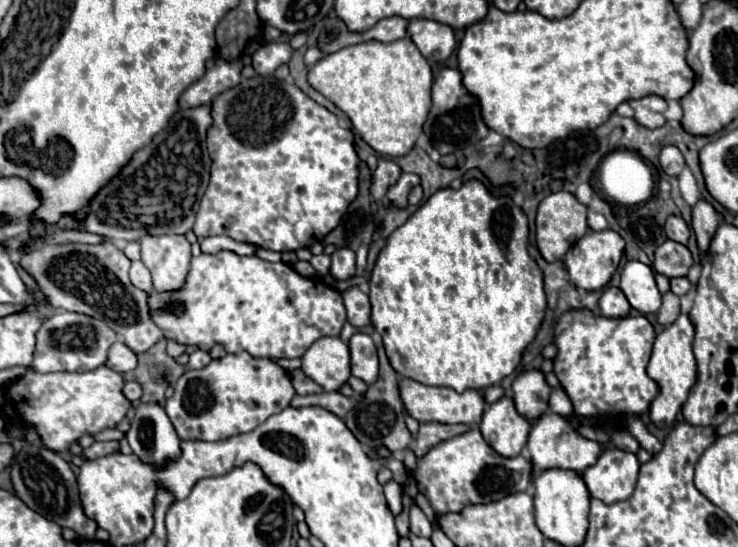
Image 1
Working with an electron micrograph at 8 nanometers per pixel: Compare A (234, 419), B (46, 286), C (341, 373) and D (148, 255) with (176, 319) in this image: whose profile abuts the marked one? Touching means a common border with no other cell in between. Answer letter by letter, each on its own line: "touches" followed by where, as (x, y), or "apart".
A: touches (252, 354)
B: touches (152, 317)
C: touches (316, 340)
D: touches (182, 285)

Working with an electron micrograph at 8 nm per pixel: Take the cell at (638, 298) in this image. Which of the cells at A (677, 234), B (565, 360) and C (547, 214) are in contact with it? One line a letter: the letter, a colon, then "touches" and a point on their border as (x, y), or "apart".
A: apart
B: touches (641, 314)
C: apart

